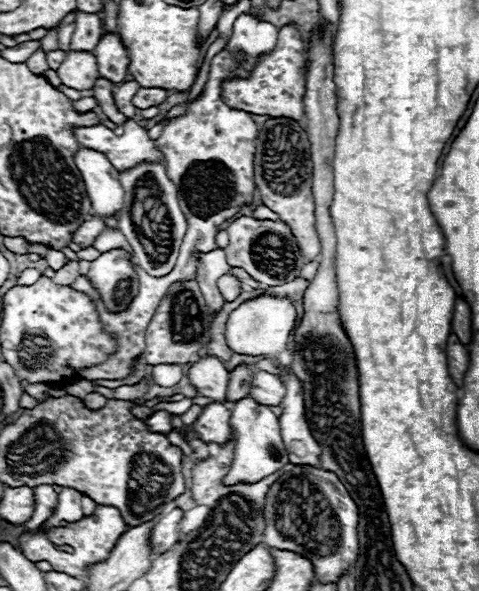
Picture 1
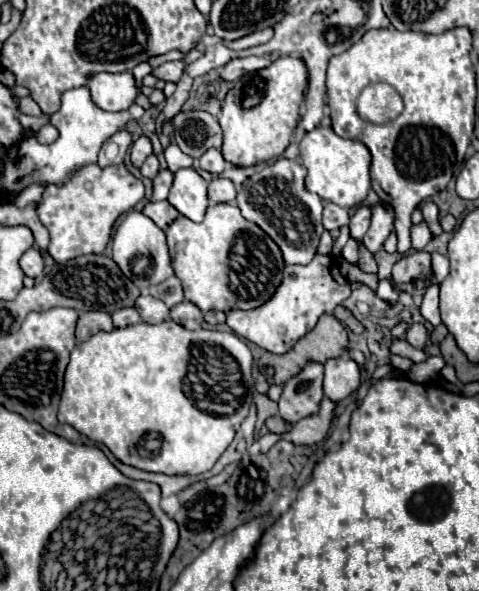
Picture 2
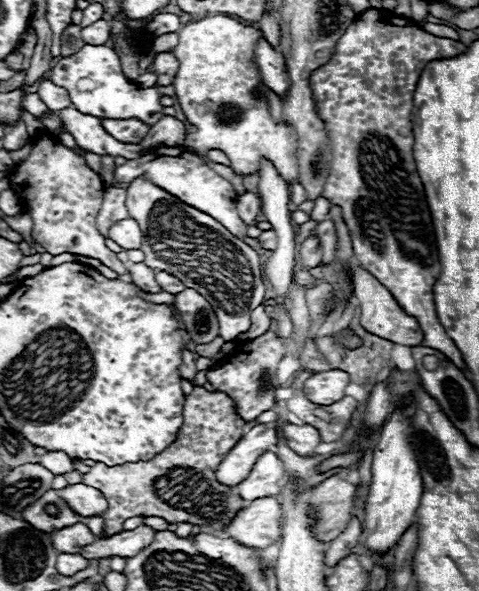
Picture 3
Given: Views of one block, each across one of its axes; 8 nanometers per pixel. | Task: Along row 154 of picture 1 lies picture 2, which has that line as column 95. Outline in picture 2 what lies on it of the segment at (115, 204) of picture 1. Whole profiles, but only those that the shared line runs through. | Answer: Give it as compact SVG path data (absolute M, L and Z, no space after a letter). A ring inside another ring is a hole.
M120 72L120 74L94 74L88 84L92 102L108 112L120 112L128 110L130 104L134 104L138 96L138 88L134 84L132 74Z

